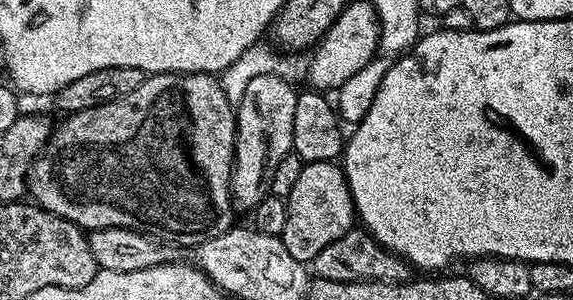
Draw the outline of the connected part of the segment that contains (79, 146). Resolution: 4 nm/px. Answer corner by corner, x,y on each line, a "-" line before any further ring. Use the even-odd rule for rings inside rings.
151,74
142,77
139,88
114,102
99,104
95,108
74,110
66,122
57,122
49,142
33,162
29,172
28,189
31,198
41,209
73,222
86,232
101,229
133,229
156,239
168,240
178,247
193,248
198,243
217,237
235,226
233,210
233,145
237,139
237,115
234,103
223,92
220,81
211,74

